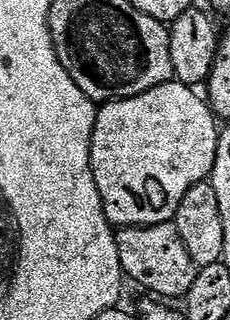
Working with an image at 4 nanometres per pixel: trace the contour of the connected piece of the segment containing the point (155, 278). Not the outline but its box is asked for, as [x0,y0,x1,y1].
[116,221,198,299]

